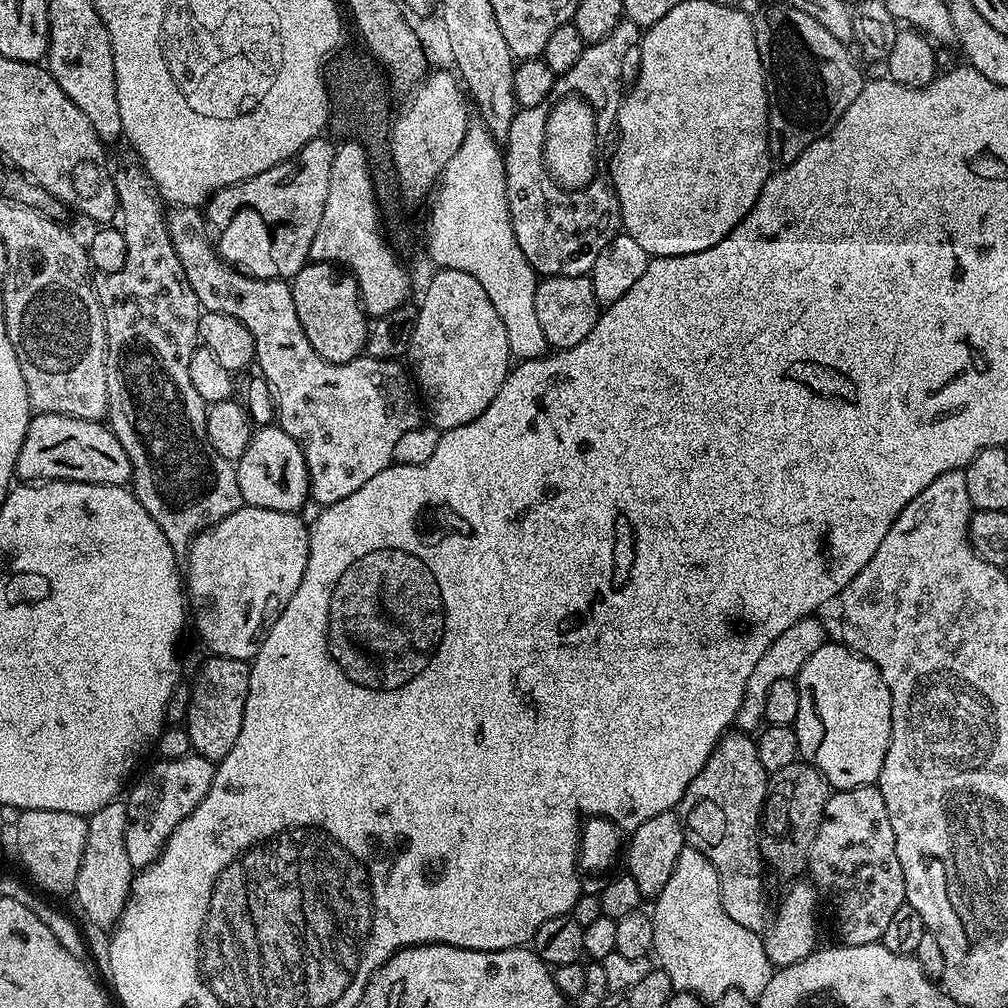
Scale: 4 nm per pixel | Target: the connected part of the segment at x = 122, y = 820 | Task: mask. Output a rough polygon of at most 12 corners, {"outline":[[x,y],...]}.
{"outline":[[128,806],[87,817],[74,897],[92,924],[119,920],[132,892]]}

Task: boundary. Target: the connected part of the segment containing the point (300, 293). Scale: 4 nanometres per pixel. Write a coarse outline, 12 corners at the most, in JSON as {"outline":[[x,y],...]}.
{"outline":[[309,262],[290,287],[298,322],[326,362],[365,351],[356,277]]}

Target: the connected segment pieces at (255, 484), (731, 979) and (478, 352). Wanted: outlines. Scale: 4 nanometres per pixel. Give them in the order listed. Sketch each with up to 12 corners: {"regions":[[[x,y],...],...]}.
{"regions":[[[257,427],[235,465],[247,507],[309,503],[300,444]],[[684,846],[650,912],[675,991],[760,996],[763,937],[726,914],[716,867]],[[433,273],[406,356],[431,427],[474,422],[506,345],[478,278]]]}

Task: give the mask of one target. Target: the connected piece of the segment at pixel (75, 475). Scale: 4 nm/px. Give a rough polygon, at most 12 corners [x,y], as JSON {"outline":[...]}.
{"outline":[[33,415],[24,482],[127,485],[130,458],[107,423]]}

